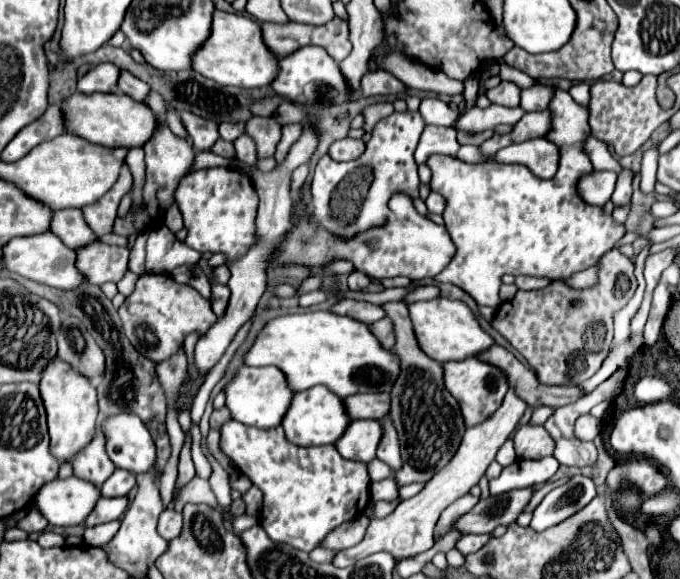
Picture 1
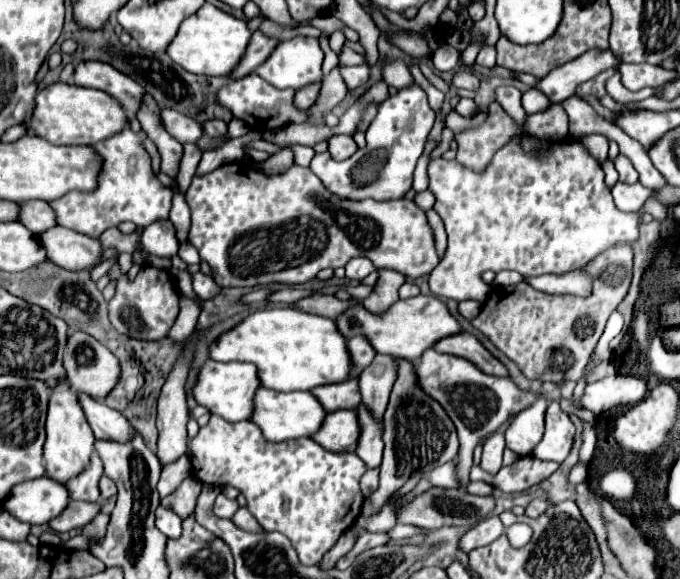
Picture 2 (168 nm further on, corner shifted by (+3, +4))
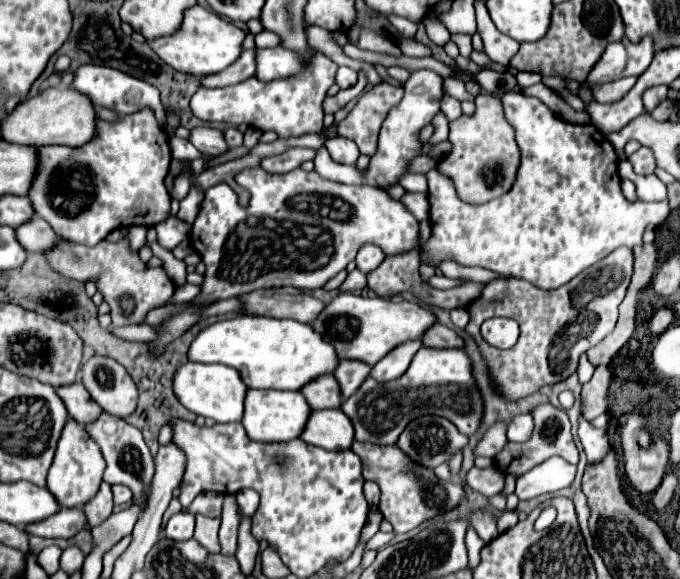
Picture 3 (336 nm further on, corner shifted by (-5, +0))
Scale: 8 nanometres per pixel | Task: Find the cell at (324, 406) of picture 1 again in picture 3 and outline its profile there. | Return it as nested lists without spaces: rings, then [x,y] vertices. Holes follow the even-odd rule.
[[[248,390],[244,400],[244,418],[242,424],[248,432],[248,438],[254,442],[290,442],[300,438],[310,418],[310,404],[300,392],[284,390]]]

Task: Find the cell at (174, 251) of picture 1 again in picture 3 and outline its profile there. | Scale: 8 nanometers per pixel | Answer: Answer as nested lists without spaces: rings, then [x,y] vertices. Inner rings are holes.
[[[170,216],[162,224],[156,224],[158,232],[158,244],[166,250],[174,250],[184,238],[190,236],[190,224],[178,220],[176,216]]]

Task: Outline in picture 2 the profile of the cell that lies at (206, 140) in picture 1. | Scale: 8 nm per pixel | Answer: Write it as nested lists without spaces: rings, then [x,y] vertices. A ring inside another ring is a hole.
[[[208,120],[208,122],[204,122],[204,132],[206,132],[206,136],[218,138],[228,132],[228,124],[224,120]]]

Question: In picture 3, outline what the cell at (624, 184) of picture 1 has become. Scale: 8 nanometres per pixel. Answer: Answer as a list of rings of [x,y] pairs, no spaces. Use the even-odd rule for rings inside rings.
[[[642,146],[638,152],[630,154],[630,156],[626,156],[626,154],[622,152],[622,154],[620,154],[620,160],[628,160],[628,162],[632,164],[634,172],[636,172],[636,174],[642,174],[642,176],[652,174],[654,168],[656,168],[656,162],[654,162],[652,152],[650,152],[648,148],[644,148],[644,146]]]

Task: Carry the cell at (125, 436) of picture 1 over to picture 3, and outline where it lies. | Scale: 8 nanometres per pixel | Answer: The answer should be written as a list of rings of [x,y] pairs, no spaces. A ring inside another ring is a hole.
[[[80,382],[58,388],[58,396],[64,400],[68,414],[84,426],[92,424],[96,416],[102,414],[102,408],[88,396],[88,390]]]

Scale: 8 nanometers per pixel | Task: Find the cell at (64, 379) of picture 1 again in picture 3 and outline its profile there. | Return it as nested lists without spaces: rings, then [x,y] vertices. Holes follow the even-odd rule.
[[[68,418],[60,434],[58,446],[56,446],[54,462],[48,472],[48,490],[54,494],[58,504],[62,504],[64,508],[84,506],[98,492],[98,486],[102,482],[102,472],[104,472],[104,458],[102,458],[100,448],[88,436],[82,424]]]

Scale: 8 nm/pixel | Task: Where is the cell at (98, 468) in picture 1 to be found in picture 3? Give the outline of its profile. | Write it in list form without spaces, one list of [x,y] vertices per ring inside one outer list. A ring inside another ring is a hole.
[[[102,482],[98,494],[90,502],[86,502],[82,506],[82,510],[84,510],[90,526],[96,526],[102,520],[106,520],[112,514],[112,490],[110,490],[110,484]]]

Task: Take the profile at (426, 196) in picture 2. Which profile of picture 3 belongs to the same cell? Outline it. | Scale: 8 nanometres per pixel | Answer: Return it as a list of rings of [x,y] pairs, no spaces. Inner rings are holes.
[[[404,194],[404,198],[400,200],[418,220],[428,220],[428,212],[430,212],[430,204],[428,204],[428,196],[426,194]]]

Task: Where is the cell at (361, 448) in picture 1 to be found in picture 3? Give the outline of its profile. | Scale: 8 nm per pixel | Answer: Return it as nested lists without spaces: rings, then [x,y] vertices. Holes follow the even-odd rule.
[[[312,410],[312,416],[308,420],[308,432],[302,434],[302,440],[324,450],[348,450],[354,442],[354,426],[342,410]]]

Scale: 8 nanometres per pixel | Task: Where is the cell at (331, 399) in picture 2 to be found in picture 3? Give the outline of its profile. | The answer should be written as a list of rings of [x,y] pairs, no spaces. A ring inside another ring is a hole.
[[[320,376],[320,380],[308,384],[308,388],[304,388],[302,394],[306,396],[308,404],[312,404],[314,410],[340,408],[344,402],[340,386],[334,376]]]

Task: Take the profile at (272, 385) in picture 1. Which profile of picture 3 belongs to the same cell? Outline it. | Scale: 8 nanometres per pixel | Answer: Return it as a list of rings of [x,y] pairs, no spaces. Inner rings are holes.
[[[188,362],[174,376],[174,392],[178,400],[194,414],[212,418],[214,422],[240,422],[244,416],[244,398],[248,386],[242,382],[240,374],[222,364],[200,364]]]

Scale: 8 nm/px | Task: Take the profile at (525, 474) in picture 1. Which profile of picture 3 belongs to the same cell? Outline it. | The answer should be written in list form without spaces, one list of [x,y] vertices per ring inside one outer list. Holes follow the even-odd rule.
[[[552,456],[520,476],[516,481],[514,492],[520,500],[552,494],[570,486],[574,480],[574,474],[576,474],[576,466],[568,464],[562,458]]]

